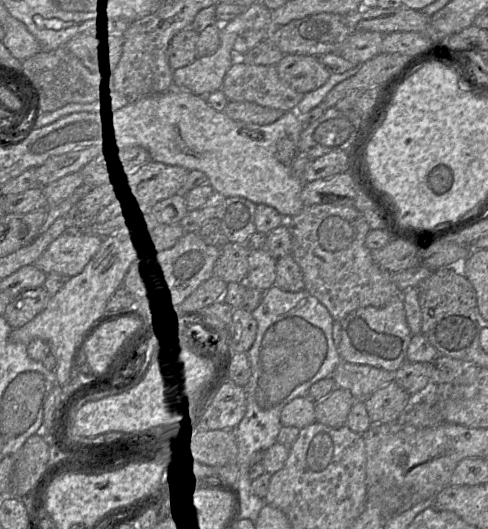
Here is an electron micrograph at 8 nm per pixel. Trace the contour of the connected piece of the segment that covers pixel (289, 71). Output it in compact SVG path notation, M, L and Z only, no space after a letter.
M285 55L276 67L280 78L303 94L323 86L331 75L317 56Z

